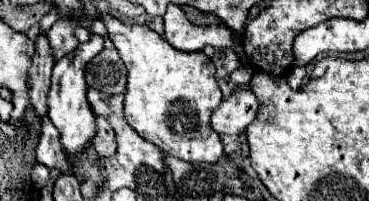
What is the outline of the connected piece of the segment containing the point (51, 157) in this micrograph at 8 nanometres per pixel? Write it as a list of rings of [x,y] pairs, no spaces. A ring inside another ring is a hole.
[[[44,115],[42,119],[42,133],[40,133],[40,143],[38,143],[38,161],[52,167],[58,167],[62,173],[68,173],[72,167],[68,167],[66,155],[60,147],[60,139],[58,139],[58,131],[52,125],[52,121],[48,119],[48,115]]]

